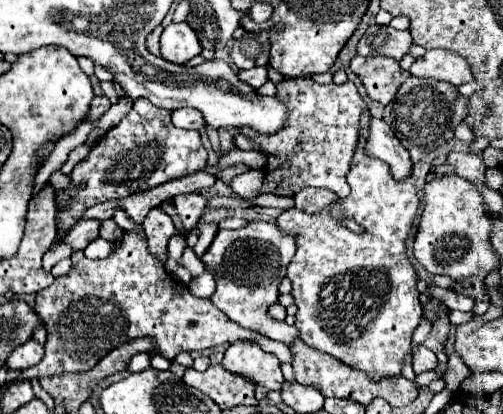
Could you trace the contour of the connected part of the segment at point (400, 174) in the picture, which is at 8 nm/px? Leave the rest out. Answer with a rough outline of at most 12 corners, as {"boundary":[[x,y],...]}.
{"boundary":[[372,116],[364,152],[408,178],[408,150],[382,118]]}

